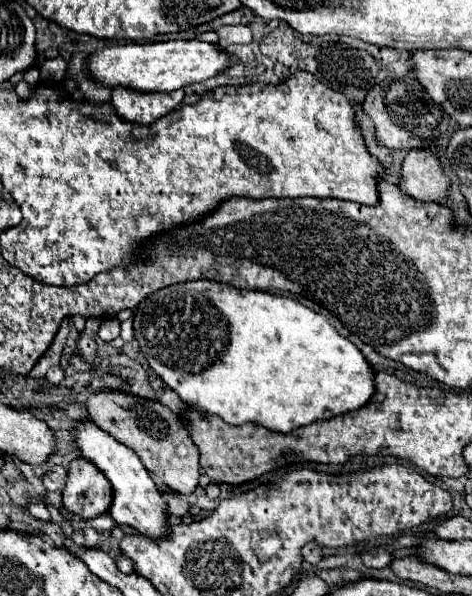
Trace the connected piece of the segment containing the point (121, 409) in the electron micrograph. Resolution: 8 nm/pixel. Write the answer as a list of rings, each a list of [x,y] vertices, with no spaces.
[[[101,391],[89,397],[87,409],[97,427],[107,431],[125,447],[133,449],[147,471],[181,495],[191,495],[199,485],[199,451],[179,417],[159,401],[141,399],[117,391]]]

